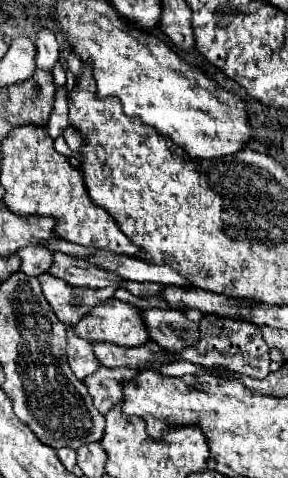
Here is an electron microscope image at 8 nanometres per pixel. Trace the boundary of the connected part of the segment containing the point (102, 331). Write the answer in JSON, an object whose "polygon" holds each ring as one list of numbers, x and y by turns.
{"polygon":[[114,297,86,313,86,317,74,325,74,333,90,343,108,341,120,347,138,347,150,339,140,309]]}

